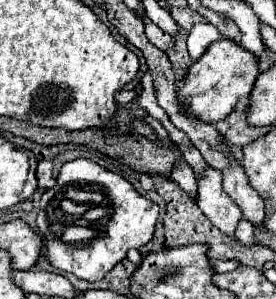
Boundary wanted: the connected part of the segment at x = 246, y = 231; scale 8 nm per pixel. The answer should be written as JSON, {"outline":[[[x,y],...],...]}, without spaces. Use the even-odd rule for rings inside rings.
{"outline":[[[245,219],[239,221],[239,227],[237,227],[237,239],[245,245],[245,247],[251,247],[257,243],[255,239],[255,227],[251,223],[247,223]]]}

